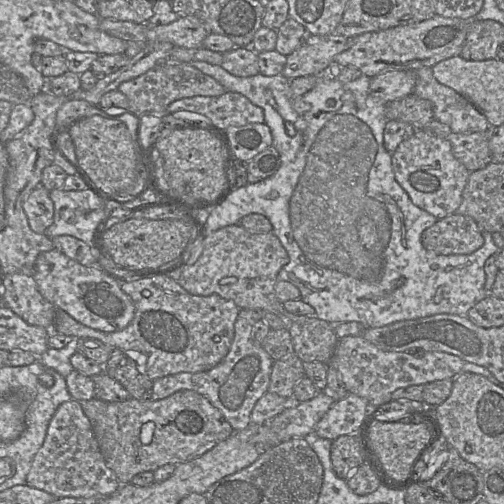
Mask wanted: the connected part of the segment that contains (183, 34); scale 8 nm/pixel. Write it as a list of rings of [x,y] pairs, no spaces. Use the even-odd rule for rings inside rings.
[[[179,15],[168,25],[148,27],[146,42],[169,42],[174,47],[196,49],[209,34],[198,15]]]

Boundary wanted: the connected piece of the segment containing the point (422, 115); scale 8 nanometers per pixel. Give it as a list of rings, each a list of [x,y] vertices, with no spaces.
[[[415,94],[392,101],[386,106],[386,118],[411,124],[416,130],[424,129],[433,119],[432,103]]]

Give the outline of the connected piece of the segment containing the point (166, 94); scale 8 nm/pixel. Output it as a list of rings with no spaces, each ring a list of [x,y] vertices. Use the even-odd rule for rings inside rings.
[[[166,59],[143,73],[125,81],[117,88],[129,101],[129,110],[138,116],[142,114],[162,114],[174,101],[194,96],[221,96],[226,92],[223,85],[202,73],[189,63]]]

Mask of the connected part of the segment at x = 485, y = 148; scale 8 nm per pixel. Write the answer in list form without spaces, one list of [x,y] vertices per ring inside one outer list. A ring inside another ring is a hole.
[[[490,128],[488,131],[467,134],[452,132],[447,139],[451,143],[453,155],[470,172],[482,169],[492,162]]]

